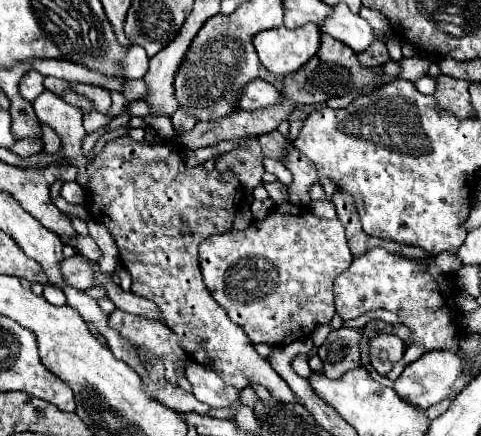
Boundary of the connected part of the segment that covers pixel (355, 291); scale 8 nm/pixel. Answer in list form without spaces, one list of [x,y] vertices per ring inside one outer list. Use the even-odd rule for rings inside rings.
[[[374,247],[362,257],[354,259],[352,265],[334,281],[334,295],[336,295],[336,313],[342,319],[356,319],[368,311],[388,309],[396,313],[412,333],[406,345],[424,345],[428,351],[434,349],[448,349],[456,351],[460,343],[462,325],[456,297],[458,285],[446,275],[434,261],[428,259],[408,259],[382,247]]]

